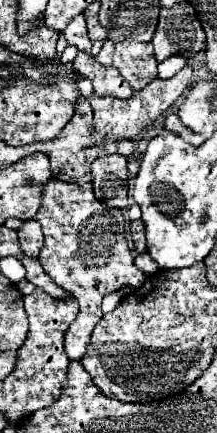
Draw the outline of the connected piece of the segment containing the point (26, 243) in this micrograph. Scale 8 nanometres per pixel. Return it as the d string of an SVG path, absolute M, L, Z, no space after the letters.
M26 220L24 226L18 230L18 238L20 238L20 250L24 256L28 258L38 258L44 236L40 230L40 224L34 220Z

